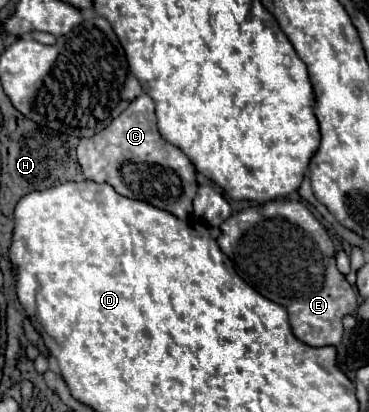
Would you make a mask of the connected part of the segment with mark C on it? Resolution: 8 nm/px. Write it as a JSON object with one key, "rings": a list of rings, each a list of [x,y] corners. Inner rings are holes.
{"rings":[[[148,95],[134,99],[106,129],[78,143],[78,163],[88,181],[108,183],[128,199],[146,201],[178,219],[192,215],[196,195],[196,169],[174,145],[166,143],[156,127],[154,101]]]}

